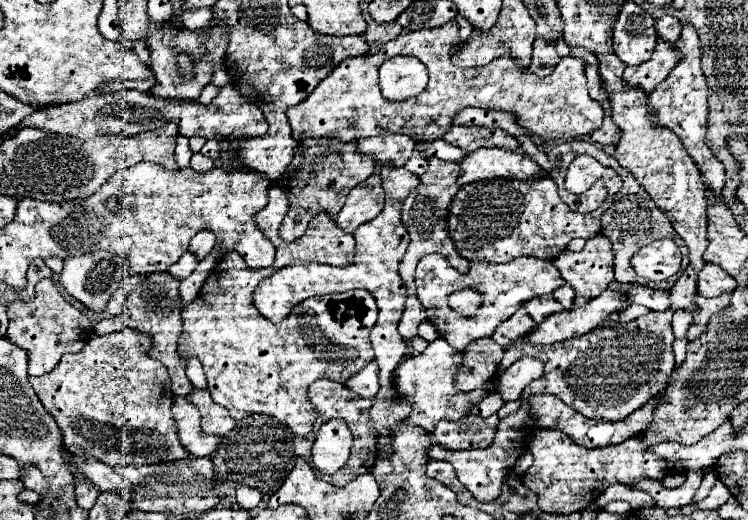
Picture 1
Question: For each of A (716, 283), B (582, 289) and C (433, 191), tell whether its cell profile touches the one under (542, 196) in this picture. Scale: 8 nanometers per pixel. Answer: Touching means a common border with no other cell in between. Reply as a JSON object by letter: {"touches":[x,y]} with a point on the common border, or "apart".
{"A":"apart","B":{"touches":[593,236]},"C":{"touches":[447,230]}}

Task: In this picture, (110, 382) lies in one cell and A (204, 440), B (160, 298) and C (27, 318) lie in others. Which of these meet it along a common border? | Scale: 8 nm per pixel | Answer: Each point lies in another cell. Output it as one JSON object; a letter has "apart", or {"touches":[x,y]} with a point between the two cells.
{"A":{"touches":[176,428]},"B":{"touches":[147,352]},"C":{"touches":[61,356]}}

